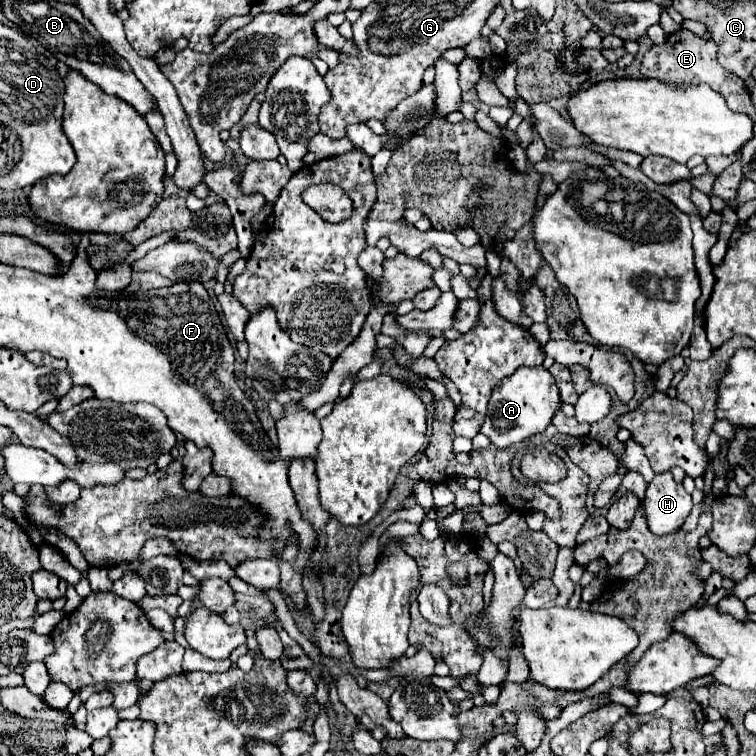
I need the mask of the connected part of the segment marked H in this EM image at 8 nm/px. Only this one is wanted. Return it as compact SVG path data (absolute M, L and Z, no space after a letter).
M664 472L648 484L644 510L652 534L666 536L680 530L692 510L692 498L682 484L674 482L670 472Z

